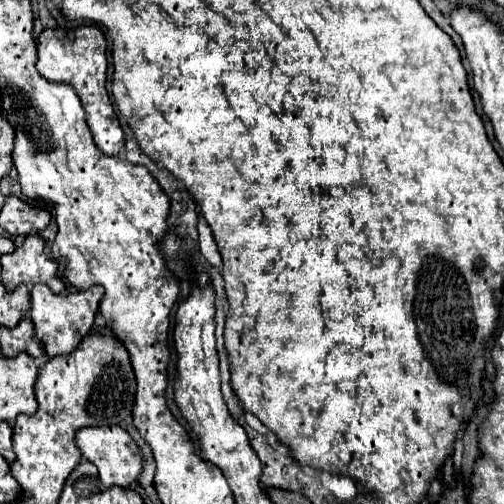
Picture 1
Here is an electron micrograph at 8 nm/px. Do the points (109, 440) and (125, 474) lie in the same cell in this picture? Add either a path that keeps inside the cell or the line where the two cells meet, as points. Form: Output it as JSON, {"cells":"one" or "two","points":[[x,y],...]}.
{"cells":"one","points":[[114,459]]}

